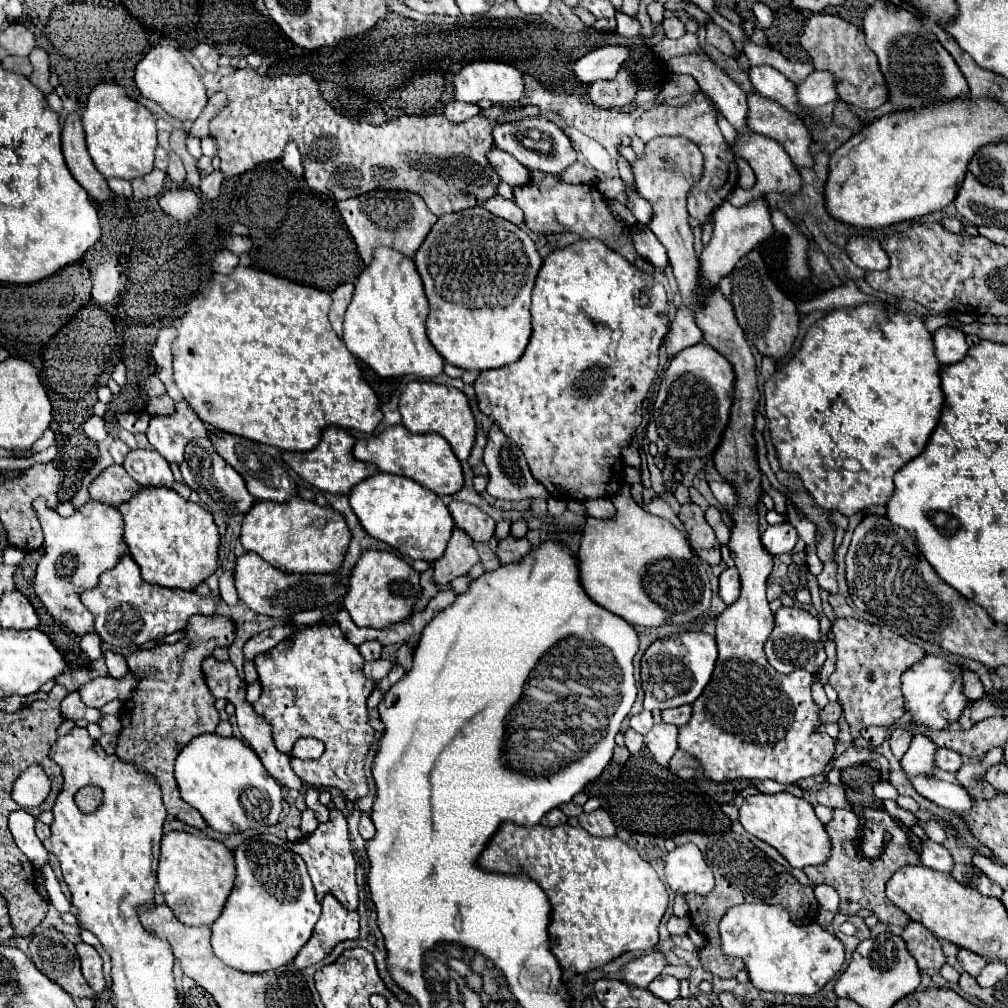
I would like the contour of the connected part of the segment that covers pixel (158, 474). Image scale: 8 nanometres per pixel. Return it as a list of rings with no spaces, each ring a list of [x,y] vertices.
[[[144,449],[130,451],[124,461],[124,469],[138,485],[154,485],[154,487],[174,485],[170,465],[156,451],[144,451]]]

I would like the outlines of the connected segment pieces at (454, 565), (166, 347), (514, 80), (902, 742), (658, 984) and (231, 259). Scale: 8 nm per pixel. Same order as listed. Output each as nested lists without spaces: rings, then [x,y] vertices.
[[[454,527],[444,557],[434,563],[434,579],[436,583],[450,583],[452,579],[466,575],[478,561],[480,557],[474,541],[460,527]]]
[[[165,327],[158,333],[156,345],[154,345],[154,351],[152,351],[152,357],[156,361],[156,374],[160,377],[160,380],[164,383],[168,395],[178,403],[182,399],[180,395],[180,389],[176,387],[176,382],[173,375],[173,356],[171,346],[177,337],[177,329],[175,327]]]
[[[476,61],[466,65],[458,75],[454,75],[454,91],[458,101],[478,103],[482,99],[492,103],[504,103],[514,105],[520,101],[524,93],[524,75],[516,67],[498,63],[498,61]]]
[[[898,727],[898,729],[894,729],[892,731],[892,735],[890,735],[890,749],[894,754],[894,757],[897,759],[901,759],[908,751],[908,743],[910,743],[910,733],[906,731],[906,729],[902,729],[902,727]]]
[[[658,975],[658,977],[648,985],[648,989],[650,989],[656,997],[660,997],[660,999],[664,999],[664,1001],[672,1001],[672,999],[680,997],[680,981],[678,981],[676,977],[672,977],[672,975]]]
[[[222,249],[222,251],[216,253],[216,257],[214,257],[214,261],[212,261],[212,269],[214,269],[216,273],[228,275],[228,273],[238,265],[238,261],[240,261],[240,257],[238,257],[236,253],[232,253],[232,251],[228,251],[228,249]]]

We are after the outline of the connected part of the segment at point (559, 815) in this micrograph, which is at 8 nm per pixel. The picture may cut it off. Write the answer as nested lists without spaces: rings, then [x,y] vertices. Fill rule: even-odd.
[[[556,807],[556,809],[552,809],[552,811],[548,811],[544,817],[542,817],[542,821],[540,821],[542,825],[546,825],[546,827],[554,827],[554,825],[562,825],[562,823],[566,823],[566,815]]]

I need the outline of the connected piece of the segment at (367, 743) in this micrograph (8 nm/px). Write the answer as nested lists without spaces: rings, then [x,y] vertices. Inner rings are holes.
[[[334,623],[298,625],[300,631],[278,643],[272,651],[254,659],[260,675],[262,695],[252,705],[258,715],[272,727],[274,745],[290,755],[296,739],[314,737],[326,745],[320,759],[304,761],[290,757],[294,773],[308,785],[340,787],[348,805],[368,793],[364,761],[374,741],[374,729],[368,721],[366,699],[376,683],[366,679],[360,667],[364,659],[356,645],[344,639],[344,633]]]

